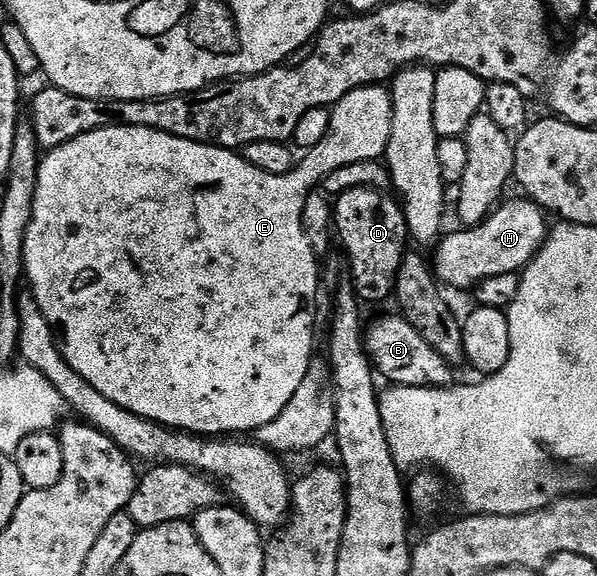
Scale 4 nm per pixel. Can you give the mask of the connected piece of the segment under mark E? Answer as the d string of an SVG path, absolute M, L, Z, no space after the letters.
M374 85L348 91L339 102L333 104L329 116L331 117L331 125L327 125L327 133L323 136L323 141L319 141L319 145L315 145L310 151L304 152L293 171L286 175L263 173L263 169L255 169L255 165L251 165L236 150L228 147L215 147L212 143L196 143L190 139L180 139L174 135L146 127L123 126L95 129L91 133L83 133L79 137L59 145L54 151L44 152L37 174L37 184L35 185L35 205L31 213L31 225L27 225L27 237L23 245L25 279L27 283L33 286L31 288L33 299L39 305L43 317L47 317L47 321L57 337L57 344L61 346L61 355L67 361L67 365L71 365L71 369L75 369L75 373L79 373L79 377L83 377L83 381L95 385L95 389L99 389L99 393L103 393L103 397L107 397L107 401L115 401L115 405L119 405L139 417L150 419L152 423L159 423L162 427L202 437L233 437L236 436L233 435L236 431L256 433L263 425L275 421L275 417L279 417L279 413L283 413L283 409L287 409L287 401L291 401L291 397L295 397L299 385L303 385L303 377L307 377L309 368L314 362L313 314L317 311L317 283L319 287L317 263L319 263L319 257L311 249L311 245L307 241L307 233L303 229L303 205L307 201L307 197L314 194L315 189L324 184L327 176L335 173L335 169L343 169L343 165L355 165L363 161L377 161L384 156L387 145L391 141L391 125L393 124L393 96L390 88L385 85Z

